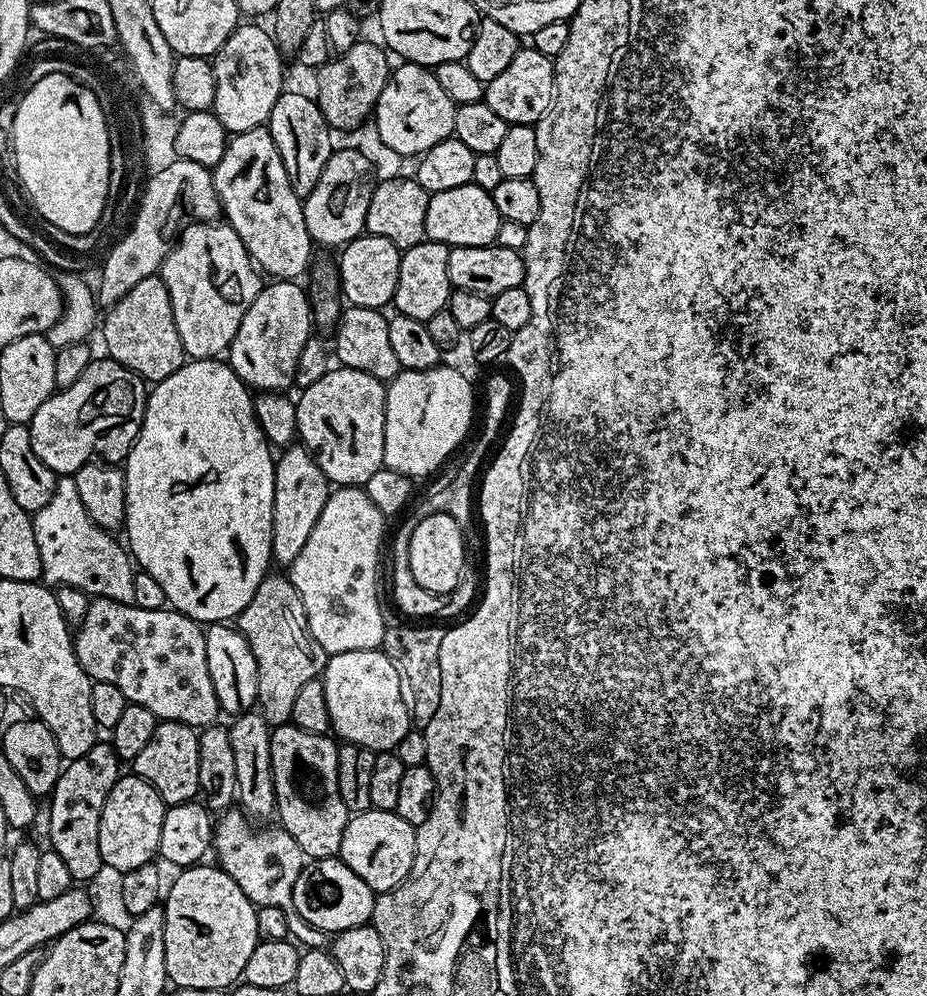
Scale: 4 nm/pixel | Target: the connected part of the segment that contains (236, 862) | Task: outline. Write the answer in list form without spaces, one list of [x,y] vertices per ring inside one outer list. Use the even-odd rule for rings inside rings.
[[[240,810],[225,811],[215,821],[214,856],[216,852],[217,858],[220,859],[217,860],[219,867],[223,868],[226,874],[230,874],[230,878],[234,878],[234,882],[238,882],[238,886],[242,886],[242,894],[246,894],[246,898],[250,898],[250,902],[255,904],[257,908],[278,906],[283,912],[287,912],[288,935],[297,945],[303,946],[305,949],[327,949],[331,945],[333,933],[324,932],[320,928],[310,926],[310,922],[306,922],[306,918],[302,918],[302,914],[295,912],[292,906],[294,882],[298,882],[298,878],[304,873],[306,867],[306,857],[302,846],[298,846],[298,842],[294,842],[294,838],[290,838],[290,834],[282,826],[275,826],[276,828],[255,828],[251,823],[255,824]]]

